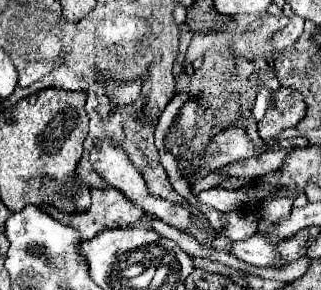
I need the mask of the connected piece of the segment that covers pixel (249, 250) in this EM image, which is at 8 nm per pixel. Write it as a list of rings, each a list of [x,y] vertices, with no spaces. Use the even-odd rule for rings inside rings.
[[[253,235],[243,241],[235,241],[231,245],[231,255],[237,259],[257,265],[257,267],[279,267],[279,257],[275,255],[275,243],[269,243],[263,235]]]

